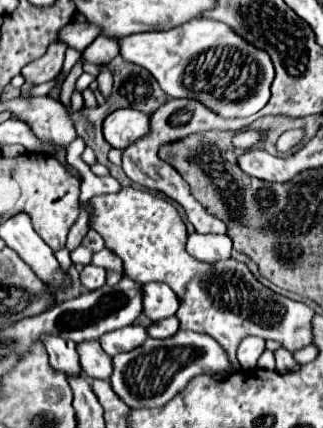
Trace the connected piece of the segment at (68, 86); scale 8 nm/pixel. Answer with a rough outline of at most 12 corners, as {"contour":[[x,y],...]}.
{"contour":[[82,57],[74,65],[61,87],[60,102],[70,107],[75,83],[83,73]]}

